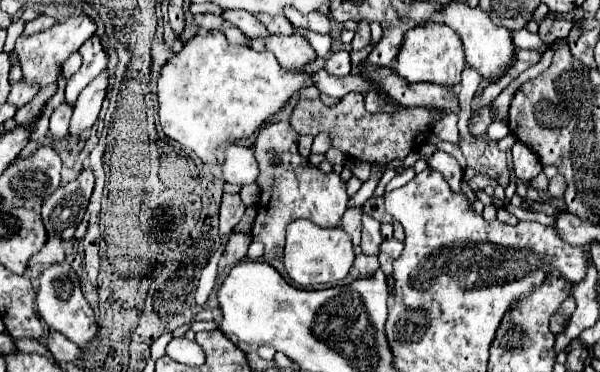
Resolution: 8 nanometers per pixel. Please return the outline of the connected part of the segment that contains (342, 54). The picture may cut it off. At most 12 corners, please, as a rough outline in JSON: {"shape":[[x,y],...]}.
{"shape":[[345,50],[327,58],[325,70],[337,78],[351,72],[351,58]]}

